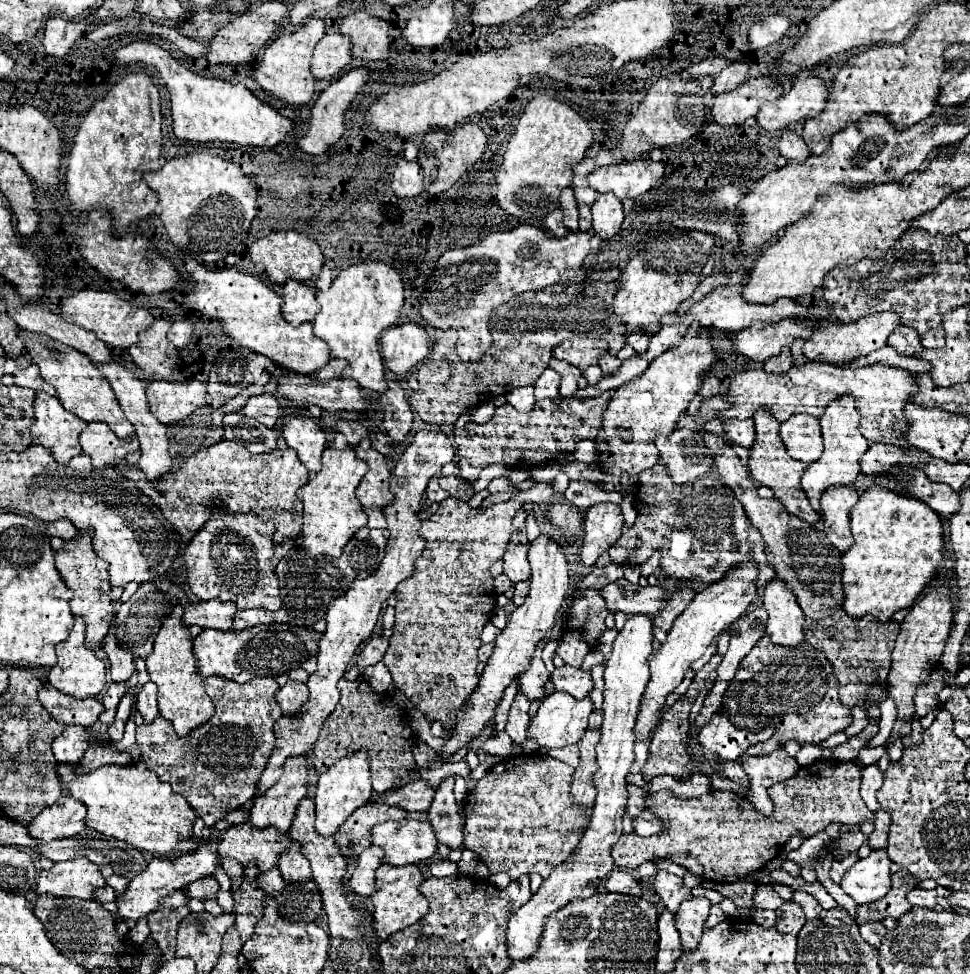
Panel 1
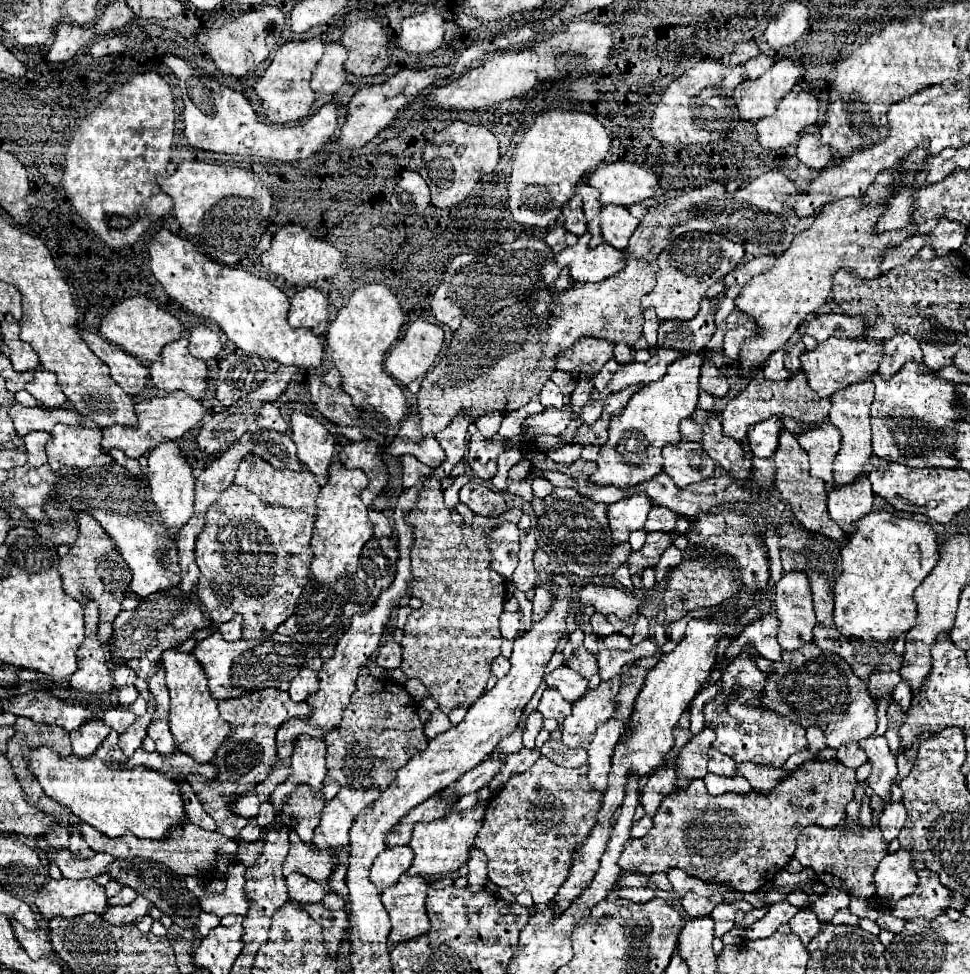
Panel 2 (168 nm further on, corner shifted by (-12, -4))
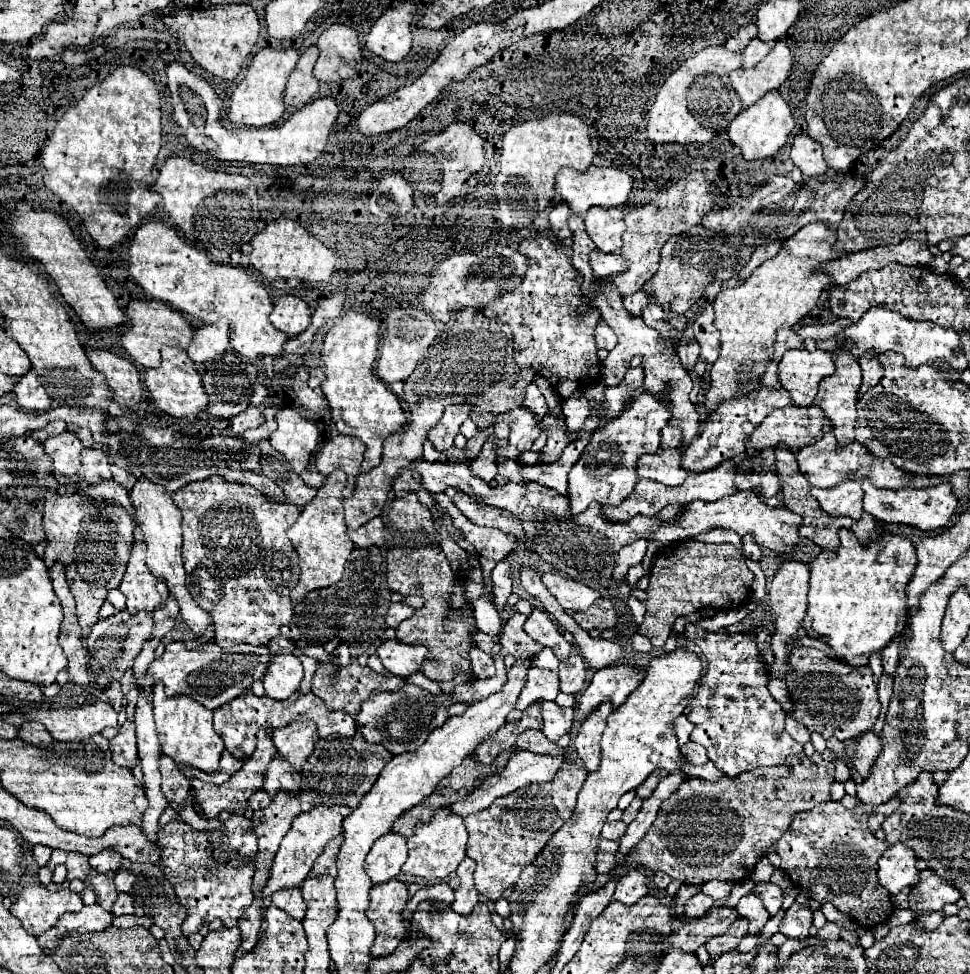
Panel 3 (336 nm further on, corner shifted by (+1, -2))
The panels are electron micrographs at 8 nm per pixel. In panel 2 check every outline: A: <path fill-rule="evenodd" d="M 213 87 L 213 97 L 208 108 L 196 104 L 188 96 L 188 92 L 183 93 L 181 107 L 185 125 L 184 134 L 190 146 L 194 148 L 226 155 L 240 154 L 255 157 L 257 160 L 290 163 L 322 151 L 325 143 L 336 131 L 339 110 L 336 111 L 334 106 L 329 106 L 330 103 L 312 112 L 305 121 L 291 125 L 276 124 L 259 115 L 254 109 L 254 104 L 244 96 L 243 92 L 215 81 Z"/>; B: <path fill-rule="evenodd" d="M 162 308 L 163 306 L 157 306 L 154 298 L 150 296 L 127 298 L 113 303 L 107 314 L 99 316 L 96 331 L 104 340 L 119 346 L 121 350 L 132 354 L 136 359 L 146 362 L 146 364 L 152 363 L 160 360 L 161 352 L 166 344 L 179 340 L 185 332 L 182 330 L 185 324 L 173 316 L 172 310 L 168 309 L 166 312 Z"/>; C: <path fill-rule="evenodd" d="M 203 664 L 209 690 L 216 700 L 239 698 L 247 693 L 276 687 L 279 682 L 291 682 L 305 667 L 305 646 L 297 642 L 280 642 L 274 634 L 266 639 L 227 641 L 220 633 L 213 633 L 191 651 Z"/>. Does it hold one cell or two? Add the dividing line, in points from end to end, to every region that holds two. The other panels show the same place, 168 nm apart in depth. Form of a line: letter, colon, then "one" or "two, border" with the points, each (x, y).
A: one
B: one
C: one

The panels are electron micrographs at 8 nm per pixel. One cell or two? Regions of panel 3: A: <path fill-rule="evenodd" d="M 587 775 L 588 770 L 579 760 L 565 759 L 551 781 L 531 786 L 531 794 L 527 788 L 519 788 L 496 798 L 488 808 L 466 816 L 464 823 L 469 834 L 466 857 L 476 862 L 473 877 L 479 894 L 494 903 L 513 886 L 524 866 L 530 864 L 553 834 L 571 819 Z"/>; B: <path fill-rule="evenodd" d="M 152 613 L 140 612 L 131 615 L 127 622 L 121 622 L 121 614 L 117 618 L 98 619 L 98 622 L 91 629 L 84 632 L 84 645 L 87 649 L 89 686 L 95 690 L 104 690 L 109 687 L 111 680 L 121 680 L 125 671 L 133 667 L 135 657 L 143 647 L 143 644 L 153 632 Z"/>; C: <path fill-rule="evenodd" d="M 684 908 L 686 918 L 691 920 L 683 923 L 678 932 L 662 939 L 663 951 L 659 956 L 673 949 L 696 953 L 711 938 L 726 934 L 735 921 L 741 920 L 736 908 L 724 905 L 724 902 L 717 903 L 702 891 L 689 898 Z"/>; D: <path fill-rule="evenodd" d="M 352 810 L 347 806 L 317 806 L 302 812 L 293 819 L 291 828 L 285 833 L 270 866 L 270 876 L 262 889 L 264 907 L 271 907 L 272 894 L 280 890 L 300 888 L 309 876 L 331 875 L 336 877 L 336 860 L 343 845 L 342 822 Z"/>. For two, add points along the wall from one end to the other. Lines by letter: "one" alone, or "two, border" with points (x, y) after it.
A: one
B: one
C: two, border (717, 903), (702, 916), (691, 919)
D: two, border (341, 835), (335, 836), (324, 847), (313, 863), (310, 875)

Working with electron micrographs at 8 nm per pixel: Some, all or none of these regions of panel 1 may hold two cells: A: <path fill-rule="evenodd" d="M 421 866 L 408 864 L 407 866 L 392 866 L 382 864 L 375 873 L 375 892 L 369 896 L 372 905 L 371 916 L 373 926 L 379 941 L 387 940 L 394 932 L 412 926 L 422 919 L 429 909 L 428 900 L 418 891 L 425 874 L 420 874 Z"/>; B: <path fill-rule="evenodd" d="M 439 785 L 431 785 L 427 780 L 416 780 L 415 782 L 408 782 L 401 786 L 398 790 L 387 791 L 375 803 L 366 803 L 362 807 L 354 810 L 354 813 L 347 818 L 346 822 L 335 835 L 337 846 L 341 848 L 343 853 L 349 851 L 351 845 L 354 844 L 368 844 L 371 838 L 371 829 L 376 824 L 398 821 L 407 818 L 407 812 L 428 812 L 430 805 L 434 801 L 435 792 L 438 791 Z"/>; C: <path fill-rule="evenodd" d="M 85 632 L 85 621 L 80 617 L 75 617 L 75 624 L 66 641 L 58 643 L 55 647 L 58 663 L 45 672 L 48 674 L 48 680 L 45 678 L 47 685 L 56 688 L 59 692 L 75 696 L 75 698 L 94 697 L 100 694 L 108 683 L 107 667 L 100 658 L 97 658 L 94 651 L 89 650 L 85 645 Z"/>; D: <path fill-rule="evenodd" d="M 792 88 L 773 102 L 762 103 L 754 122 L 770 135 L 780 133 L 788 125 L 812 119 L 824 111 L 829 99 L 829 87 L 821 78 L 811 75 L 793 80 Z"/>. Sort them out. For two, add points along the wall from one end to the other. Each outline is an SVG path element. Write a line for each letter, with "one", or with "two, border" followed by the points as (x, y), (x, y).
A: one
B: two, border (376, 802), (398, 805), (407, 811)
C: one
D: one

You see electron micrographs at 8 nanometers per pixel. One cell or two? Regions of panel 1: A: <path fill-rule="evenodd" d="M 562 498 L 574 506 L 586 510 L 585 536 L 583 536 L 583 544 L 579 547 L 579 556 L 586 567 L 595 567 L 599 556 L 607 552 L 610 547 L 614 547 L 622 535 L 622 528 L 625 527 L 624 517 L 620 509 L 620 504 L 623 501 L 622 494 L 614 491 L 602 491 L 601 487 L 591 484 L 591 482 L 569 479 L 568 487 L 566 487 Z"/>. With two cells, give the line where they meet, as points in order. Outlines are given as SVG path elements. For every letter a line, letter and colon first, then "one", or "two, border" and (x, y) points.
A: two, border (619, 505), (615, 502), (601, 501), (585, 509)

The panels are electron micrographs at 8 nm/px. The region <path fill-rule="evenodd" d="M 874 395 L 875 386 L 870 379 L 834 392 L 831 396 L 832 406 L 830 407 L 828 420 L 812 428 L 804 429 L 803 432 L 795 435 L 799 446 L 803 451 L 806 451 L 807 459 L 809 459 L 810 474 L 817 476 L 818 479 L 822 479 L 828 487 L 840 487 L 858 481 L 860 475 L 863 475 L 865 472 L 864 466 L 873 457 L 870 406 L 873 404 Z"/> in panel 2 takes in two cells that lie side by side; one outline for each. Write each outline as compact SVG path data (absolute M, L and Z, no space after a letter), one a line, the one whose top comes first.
M870 379L863 380L850 387L842 388L831 396L828 421L838 428L841 439L840 449L833 462L833 487L840 487L858 481L864 474L864 466L873 457L871 445L870 409L875 395L875 386Z
M826 420L795 435L799 446L806 451L809 471L822 479L828 487L833 485L833 462L840 449L841 434L834 423Z

